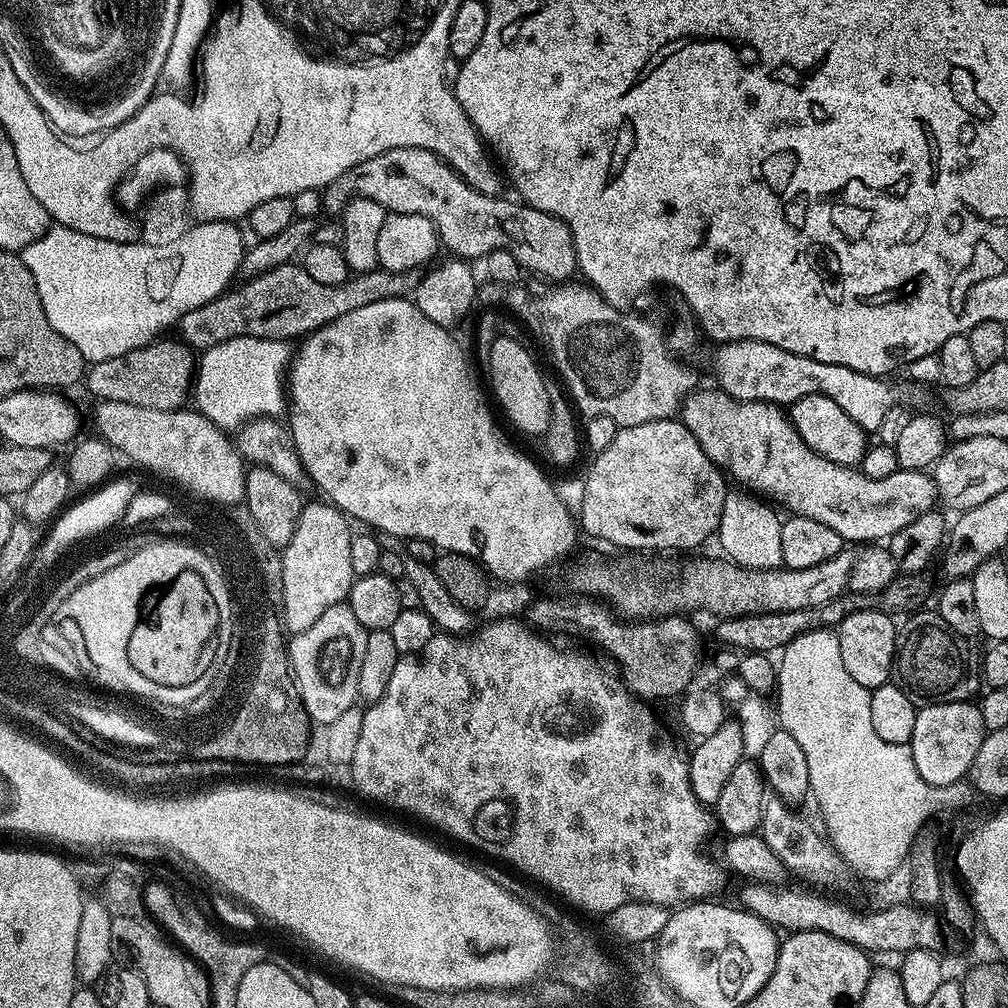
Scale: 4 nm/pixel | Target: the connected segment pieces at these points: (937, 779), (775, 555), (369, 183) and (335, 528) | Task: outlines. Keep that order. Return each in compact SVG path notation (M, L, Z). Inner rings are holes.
M959 700L945 704L925 704L914 718L912 753L918 774L930 782L930 786L959 784L967 777L968 770L982 746L986 729L982 714L975 703Z
M729 490L726 494L726 502L722 506L722 518L718 529L718 541L720 548L727 559L736 562L743 568L778 568L783 565L782 558L782 530L780 529L781 517L776 517L777 509L771 503L757 498L744 490Z
M399 148L386 151L362 163L355 170L358 175L356 184L359 191L372 201L377 201L388 212L418 213L430 218L436 224L440 234L441 245L453 252L453 257L464 262L483 261L494 250L503 248L513 254L519 254L523 263L528 264L536 272L549 276L552 282L564 282L569 279L571 272L577 271L576 243L572 241L572 232L563 220L557 216L546 214L528 204L512 200L500 200L496 196L487 196L474 190L465 182L444 160L425 148Z
M323 503L301 507L294 538L282 549L282 598L292 633L310 630L330 606L345 603L352 588L350 542L354 532L348 529L349 517L334 504Z

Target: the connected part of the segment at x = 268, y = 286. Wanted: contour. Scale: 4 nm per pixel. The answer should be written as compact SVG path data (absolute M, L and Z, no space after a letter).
M299 263L283 264L274 270L266 270L261 276L251 277L234 292L227 291L190 310L180 320L178 331L181 332L179 335L183 342L196 350L207 350L215 344L239 336L291 342L314 328L329 324L334 318L342 318L342 314L350 314L350 310L370 306L370 302L411 297L425 273L424 268L386 270L378 266L369 272L349 274L346 282L338 282L338 286L325 286L315 278L310 278L310 274L306 274L306 270Z

